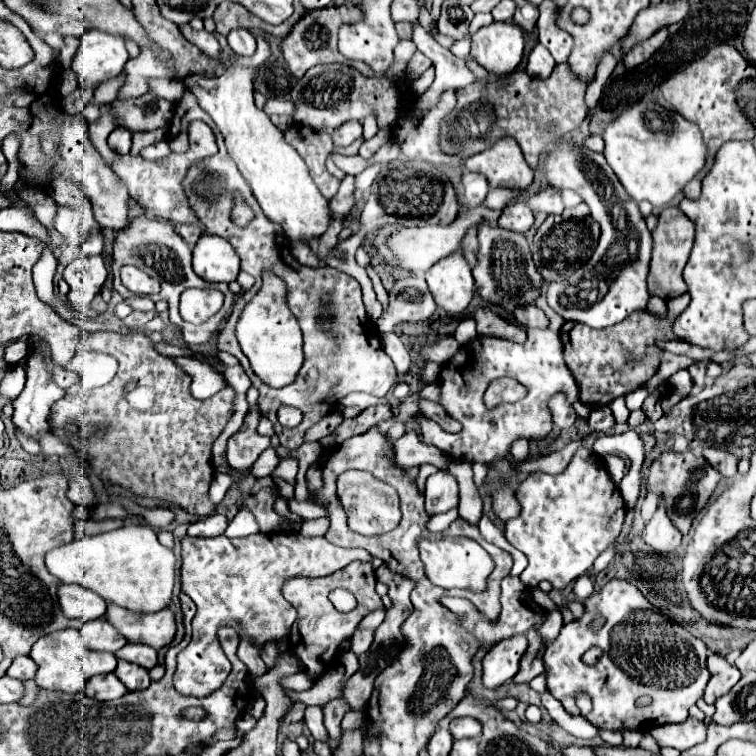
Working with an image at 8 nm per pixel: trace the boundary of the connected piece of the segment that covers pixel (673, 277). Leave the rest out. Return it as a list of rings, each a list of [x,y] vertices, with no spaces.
[[[668,207],[660,213],[658,227],[652,231],[652,237],[654,237],[654,251],[652,251],[650,275],[648,275],[650,293],[662,299],[672,299],[686,293],[688,287],[682,279],[682,269],[694,245],[694,223],[678,207]]]

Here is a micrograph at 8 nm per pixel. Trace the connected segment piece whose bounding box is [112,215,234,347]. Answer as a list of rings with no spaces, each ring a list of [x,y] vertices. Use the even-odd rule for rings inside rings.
[[[142,215],[142,217],[134,217],[130,219],[130,227],[126,227],[126,231],[120,231],[118,237],[116,237],[116,243],[114,243],[114,263],[112,263],[112,271],[114,271],[114,289],[126,299],[128,297],[128,291],[126,287],[122,285],[120,281],[120,267],[124,263],[132,263],[136,265],[138,269],[142,269],[144,273],[152,275],[154,279],[160,281],[162,285],[162,291],[158,295],[150,295],[152,301],[160,301],[164,299],[168,303],[168,311],[170,311],[170,323],[172,325],[178,325],[182,329],[182,337],[186,341],[186,345],[202,345],[202,343],[208,343],[216,331],[220,331],[220,325],[222,321],[232,313],[232,307],[234,307],[234,293],[230,291],[230,287],[226,283],[214,283],[214,285],[208,285],[204,279],[200,279],[194,271],[192,271],[192,249],[184,243],[184,239],[174,231],[172,223],[166,223],[166,219],[158,219],[158,217],[152,217],[152,215]],[[188,287],[214,287],[218,291],[224,293],[224,305],[222,309],[218,311],[218,315],[214,315],[214,319],[208,319],[204,325],[190,325],[186,323],[180,313],[178,313],[178,299],[180,299],[180,293]]]

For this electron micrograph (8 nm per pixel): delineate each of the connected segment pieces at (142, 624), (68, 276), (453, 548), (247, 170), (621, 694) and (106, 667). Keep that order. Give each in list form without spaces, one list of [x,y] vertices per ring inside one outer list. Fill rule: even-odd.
[[[108,605],[106,619],[132,643],[146,643],[154,649],[162,649],[172,643],[176,633],[174,613],[162,609],[158,613],[134,613],[118,605]]]
[[[88,255],[88,257],[78,257],[64,269],[64,279],[70,285],[68,293],[68,303],[72,309],[80,315],[90,313],[90,303],[94,295],[102,289],[106,281],[106,265],[102,255]]]
[[[444,537],[444,539],[420,539],[418,543],[420,558],[425,573],[434,585],[442,589],[468,589],[468,591],[484,591],[486,577],[494,569],[494,561],[490,555],[468,537]]]
[[[230,65],[220,77],[214,75],[208,79],[208,77],[198,77],[198,75],[188,75],[184,79],[184,83],[186,83],[188,91],[194,91],[202,109],[206,109],[206,113],[214,119],[214,123],[222,131],[230,157],[238,165],[244,179],[250,183],[254,197],[258,199],[258,203],[260,203],[262,211],[268,215],[268,219],[280,223],[286,237],[310,243],[312,239],[318,239],[328,229],[328,221],[330,221],[328,201],[322,197],[322,193],[310,179],[308,167],[304,165],[302,157],[284,141],[282,131],[270,121],[270,117],[264,111],[256,109],[256,105],[254,105],[254,73],[256,73],[254,67]]]
[[[614,579],[606,583],[584,601],[584,607],[586,613],[582,619],[564,625],[544,653],[544,663],[548,665],[548,691],[570,715],[580,715],[576,705],[580,693],[590,697],[592,711],[584,717],[598,729],[648,733],[658,725],[684,721],[688,709],[702,697],[710,679],[710,673],[706,671],[708,647],[682,625],[654,609],[628,581]],[[598,615],[604,617],[606,623],[596,631],[588,625]],[[590,647],[602,649],[602,657],[594,669],[582,663],[582,655]],[[640,695],[652,697],[648,709],[636,707]]]
[[[62,629],[62,631],[56,631],[54,635],[44,635],[34,643],[30,657],[38,665],[38,673],[34,679],[38,687],[50,689],[50,691],[64,691],[64,693],[80,693],[90,681],[90,677],[112,673],[116,669],[116,657],[112,653],[86,649],[76,629]]]

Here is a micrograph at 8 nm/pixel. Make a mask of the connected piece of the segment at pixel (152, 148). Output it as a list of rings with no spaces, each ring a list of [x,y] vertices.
[[[162,141],[162,143],[154,143],[154,145],[148,145],[148,147],[144,147],[144,149],[140,151],[140,155],[142,155],[144,159],[150,159],[150,161],[162,159],[162,157],[166,157],[166,153],[168,153],[168,143],[166,143],[166,141]]]

